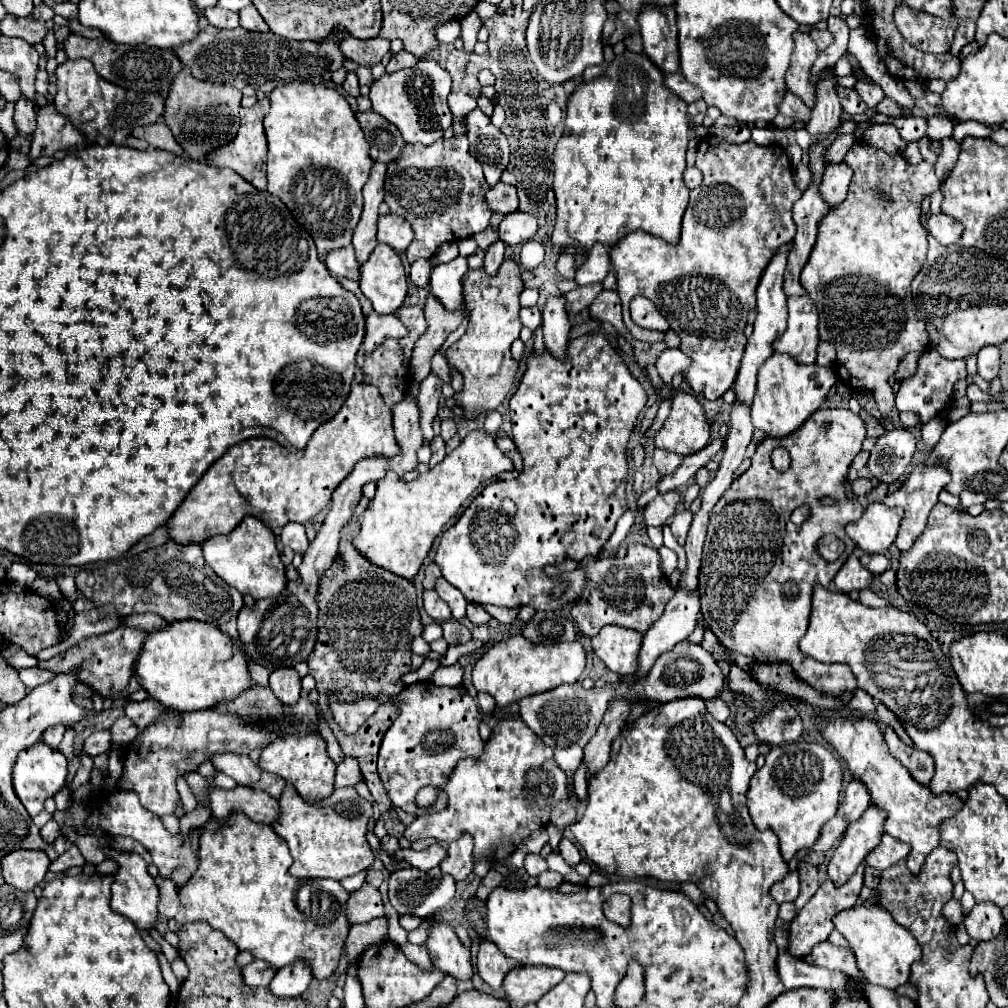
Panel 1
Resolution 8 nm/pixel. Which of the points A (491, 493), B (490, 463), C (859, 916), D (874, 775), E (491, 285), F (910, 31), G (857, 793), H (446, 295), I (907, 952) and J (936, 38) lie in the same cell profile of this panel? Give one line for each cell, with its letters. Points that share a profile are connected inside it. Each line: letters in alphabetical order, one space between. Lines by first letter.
A
B
C I
D
E
F J
G
H

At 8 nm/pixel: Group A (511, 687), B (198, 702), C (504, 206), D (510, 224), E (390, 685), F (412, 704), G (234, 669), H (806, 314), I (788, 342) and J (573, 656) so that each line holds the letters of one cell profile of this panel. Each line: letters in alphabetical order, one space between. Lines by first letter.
A J
B G
C
D
E
F
H I

